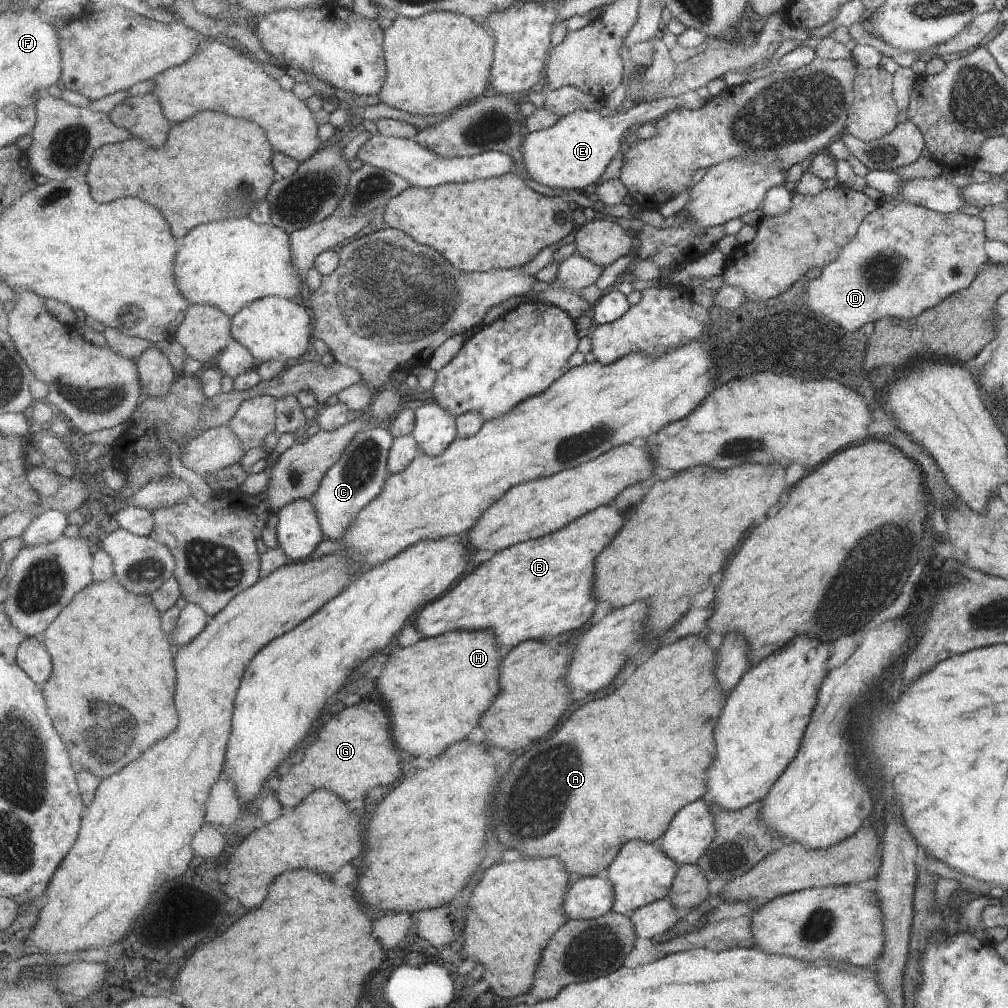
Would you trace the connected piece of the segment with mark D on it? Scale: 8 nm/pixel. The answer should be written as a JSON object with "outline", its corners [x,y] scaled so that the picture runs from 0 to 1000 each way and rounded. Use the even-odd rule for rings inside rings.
{"outline":[[[879,197],[854,220],[830,257],[812,276],[802,278],[797,300],[842,329],[872,315],[907,315],[964,280],[980,260],[975,249],[978,239],[976,221],[970,214],[950,209],[936,213]]]}

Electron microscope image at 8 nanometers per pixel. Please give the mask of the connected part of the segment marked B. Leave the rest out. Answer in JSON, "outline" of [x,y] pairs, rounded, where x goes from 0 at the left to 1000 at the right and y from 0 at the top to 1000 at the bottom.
{"outline":[[[608,500],[601,501],[570,516],[554,528],[493,548],[486,556],[467,563],[438,594],[419,604],[411,613],[413,625],[420,632],[436,632],[444,626],[483,625],[489,627],[497,646],[524,636],[541,637],[562,627],[571,628],[586,615],[588,605],[594,597],[588,593],[588,569],[592,552],[618,524],[618,516],[620,515],[617,509],[612,508]]]}

